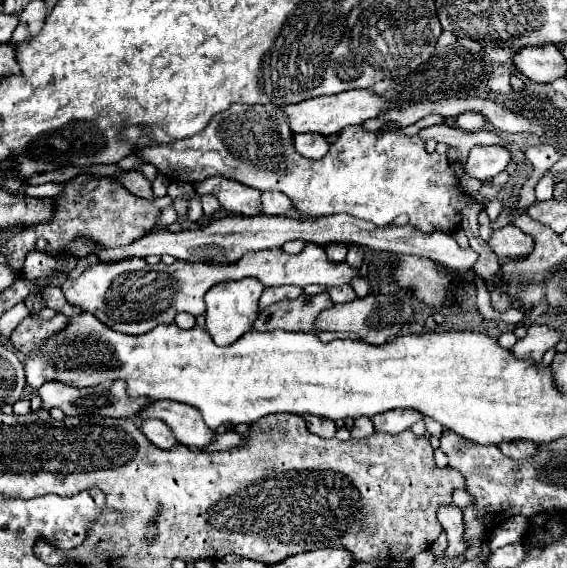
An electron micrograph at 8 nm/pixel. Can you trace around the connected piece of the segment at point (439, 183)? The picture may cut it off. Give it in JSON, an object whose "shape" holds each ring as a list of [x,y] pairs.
{"shape":[[[233,103],[229,109],[217,113],[201,135],[195,135],[193,139],[183,139],[181,143],[171,143],[169,147],[149,147],[145,151],[137,151],[137,155],[161,169],[161,173],[183,183],[197,183],[197,179],[221,175],[259,191],[287,193],[293,205],[307,217],[349,213],[353,217],[371,221],[377,227],[383,227],[389,225],[397,215],[407,213],[411,219],[409,223],[419,231],[427,233],[451,233],[461,223],[463,197],[455,189],[455,177],[447,165],[447,157],[439,153],[429,155],[425,151],[425,143],[417,135],[403,135],[395,123],[387,123],[379,131],[367,131],[361,125],[347,127],[345,131],[341,131],[341,137],[333,143],[329,155],[325,155],[325,159],[313,161],[303,155],[297,155],[287,117],[277,105]]]}

